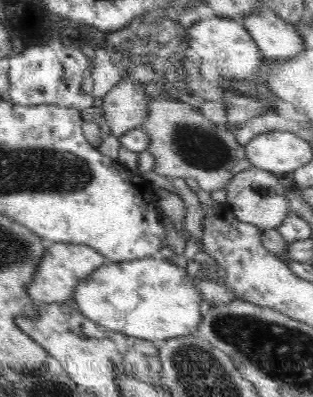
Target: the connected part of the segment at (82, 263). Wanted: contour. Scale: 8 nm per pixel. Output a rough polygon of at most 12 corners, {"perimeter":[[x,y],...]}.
{"perimeter":[[51,243],[26,285],[37,306],[65,304],[109,263],[92,247]]}

